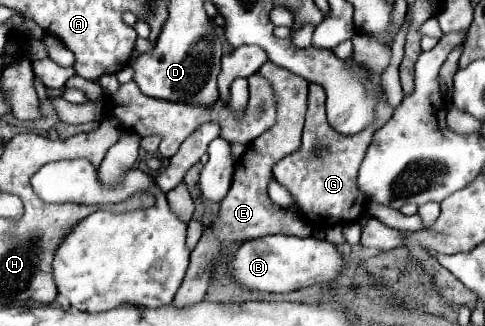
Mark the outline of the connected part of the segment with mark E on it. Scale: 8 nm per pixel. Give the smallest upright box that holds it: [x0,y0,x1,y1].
[172,61,312,307]

